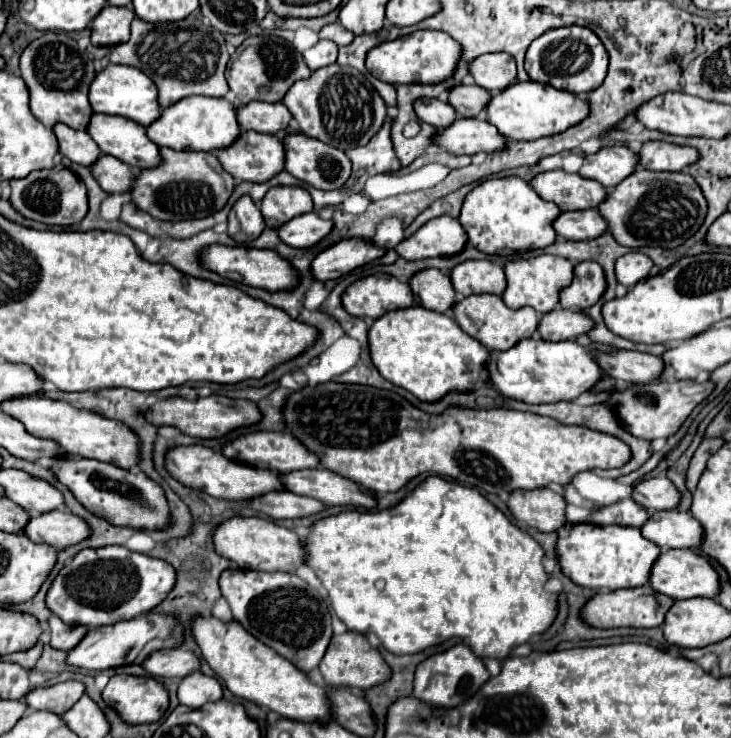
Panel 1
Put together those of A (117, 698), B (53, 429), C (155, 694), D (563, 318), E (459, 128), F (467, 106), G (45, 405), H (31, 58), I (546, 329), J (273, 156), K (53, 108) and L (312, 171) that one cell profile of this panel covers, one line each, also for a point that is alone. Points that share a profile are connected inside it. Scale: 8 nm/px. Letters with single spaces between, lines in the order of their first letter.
A C
B G
D I
E
F
H K
J
L

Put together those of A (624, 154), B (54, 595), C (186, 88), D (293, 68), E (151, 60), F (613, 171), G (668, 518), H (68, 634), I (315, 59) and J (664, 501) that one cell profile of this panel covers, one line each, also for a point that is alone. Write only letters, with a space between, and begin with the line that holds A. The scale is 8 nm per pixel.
A F
B
C E
D
G
H
I
J

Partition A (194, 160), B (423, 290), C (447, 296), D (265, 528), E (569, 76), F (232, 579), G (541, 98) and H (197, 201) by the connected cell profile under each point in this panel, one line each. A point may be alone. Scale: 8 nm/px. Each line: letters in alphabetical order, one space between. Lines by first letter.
A H
B C
D
E
F
G

